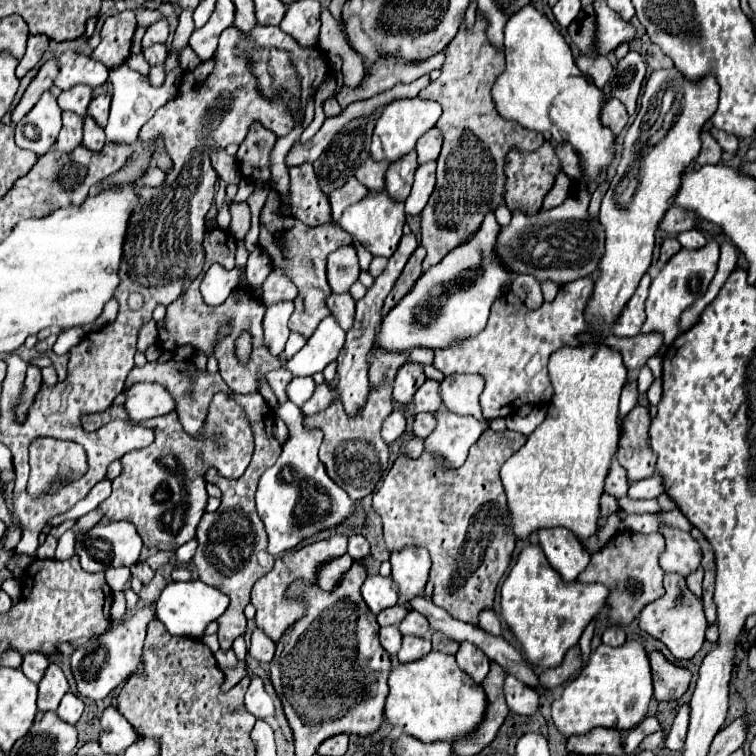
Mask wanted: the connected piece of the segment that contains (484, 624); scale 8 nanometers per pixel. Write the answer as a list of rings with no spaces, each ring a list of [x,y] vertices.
[[[483,610],[479,614],[479,626],[483,630],[487,630],[489,634],[495,634],[495,636],[501,634],[501,620],[499,620],[499,616],[493,610]]]

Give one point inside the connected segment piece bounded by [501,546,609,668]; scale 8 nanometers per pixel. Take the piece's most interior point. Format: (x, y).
(548, 616)

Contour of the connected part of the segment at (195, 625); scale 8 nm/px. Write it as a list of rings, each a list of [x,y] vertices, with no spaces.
[[[193,580],[193,582],[169,582],[165,586],[165,590],[161,592],[159,600],[157,600],[157,618],[165,624],[165,628],[173,634],[173,636],[193,636],[193,638],[201,638],[207,624],[215,622],[229,606],[227,596],[217,590],[211,588],[207,584],[203,584],[201,580]]]

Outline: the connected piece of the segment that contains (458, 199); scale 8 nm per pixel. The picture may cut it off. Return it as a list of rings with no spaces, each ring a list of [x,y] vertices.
[[[479,10],[473,26],[459,26],[457,36],[447,46],[441,76],[419,94],[425,100],[435,100],[441,104],[443,114],[437,120],[437,128],[445,138],[437,158],[437,186],[421,212],[423,246],[427,250],[423,260],[425,270],[439,264],[447,252],[457,248],[461,238],[473,234],[481,226],[489,210],[495,210],[497,204],[503,202],[505,154],[513,146],[533,152],[545,142],[543,134],[523,130],[523,126],[517,122],[507,122],[495,110],[491,86],[499,72],[503,72],[505,58],[503,52],[489,42],[485,28],[487,20]]]

